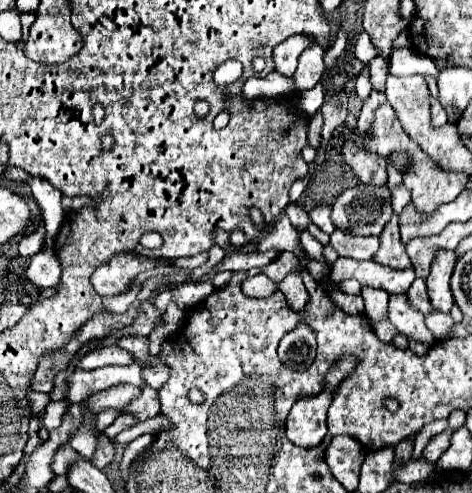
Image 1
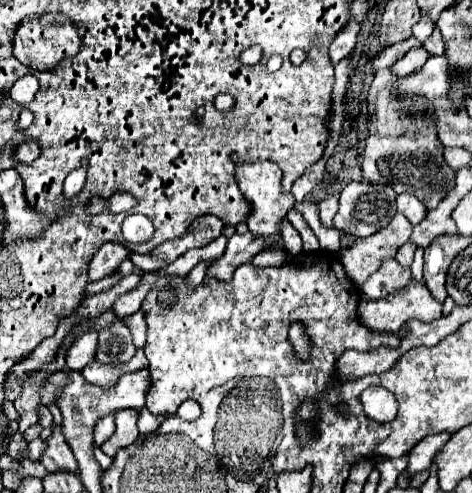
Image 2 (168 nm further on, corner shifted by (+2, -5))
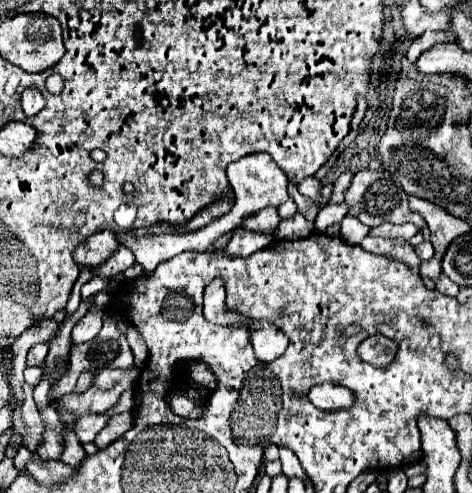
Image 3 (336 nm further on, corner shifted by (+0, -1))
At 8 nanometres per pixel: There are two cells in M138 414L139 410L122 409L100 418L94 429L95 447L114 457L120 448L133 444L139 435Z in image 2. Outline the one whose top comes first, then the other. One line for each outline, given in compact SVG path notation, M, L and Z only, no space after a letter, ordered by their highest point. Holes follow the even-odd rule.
M122 409L115 412L116 431L114 431L109 440L99 446L104 454L114 457L120 448L134 443L139 435L137 426L138 414L139 410L135 409Z
M115 413L100 418L94 429L95 447L99 447L103 442L109 440L112 434L114 434L114 431L116 431Z

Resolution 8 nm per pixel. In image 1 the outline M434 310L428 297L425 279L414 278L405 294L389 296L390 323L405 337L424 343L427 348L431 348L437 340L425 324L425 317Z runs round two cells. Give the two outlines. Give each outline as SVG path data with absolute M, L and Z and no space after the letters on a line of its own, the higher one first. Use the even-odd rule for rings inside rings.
M414 278L414 282L410 285L405 295L408 304L420 311L424 318L428 317L435 310L432 308L430 298L428 297L425 279Z
M405 294L389 296L388 316L390 323L405 337L424 343L427 348L436 342L434 334L426 327L422 313L408 304Z

